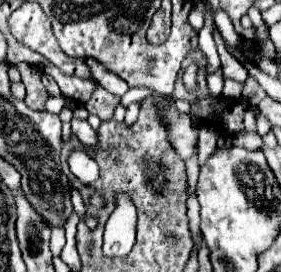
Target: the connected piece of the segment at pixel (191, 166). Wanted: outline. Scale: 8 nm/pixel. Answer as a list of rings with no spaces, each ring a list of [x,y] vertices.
[[[196,157],[188,159],[186,167],[188,167],[188,185],[190,185],[190,191],[196,195],[196,183],[198,183],[198,175],[200,175],[200,167],[196,163]]]

